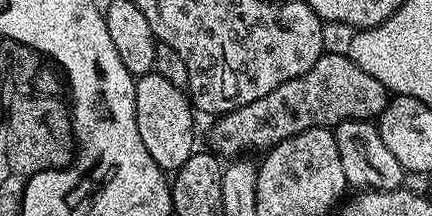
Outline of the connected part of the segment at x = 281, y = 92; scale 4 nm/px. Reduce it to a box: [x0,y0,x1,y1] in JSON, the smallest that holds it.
[209,51,392,158]

